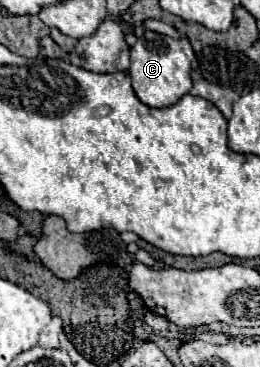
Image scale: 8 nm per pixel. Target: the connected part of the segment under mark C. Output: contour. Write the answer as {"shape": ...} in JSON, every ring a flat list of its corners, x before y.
{"shape":[[146,30,144,36,138,38,138,42,130,50,128,72,130,72,132,88,136,96,152,108,164,108,164,106,176,104,184,94,190,92,193,86,191,64,195,56,187,38,170,38,170,36]]}

